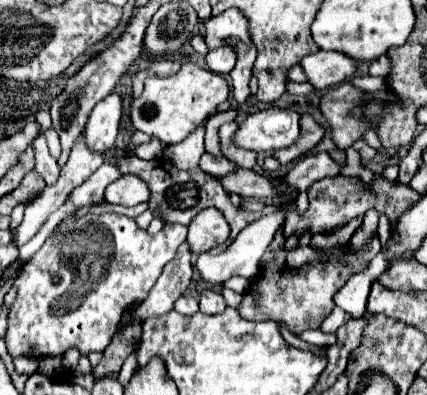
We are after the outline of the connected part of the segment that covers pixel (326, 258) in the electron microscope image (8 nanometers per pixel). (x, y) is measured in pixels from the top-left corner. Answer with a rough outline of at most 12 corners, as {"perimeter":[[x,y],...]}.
{"perimeter":[[311,246],[281,250],[238,312],[319,328],[333,294],[365,256]]}

